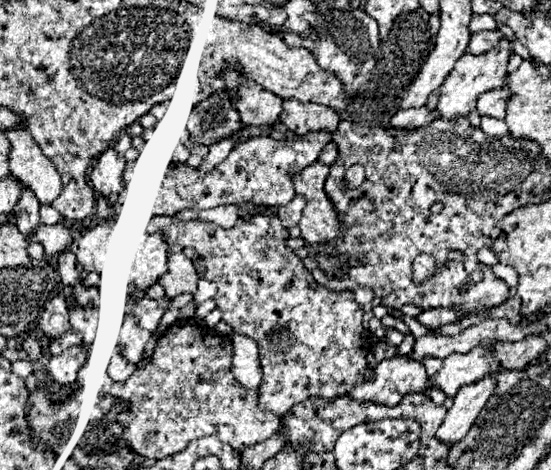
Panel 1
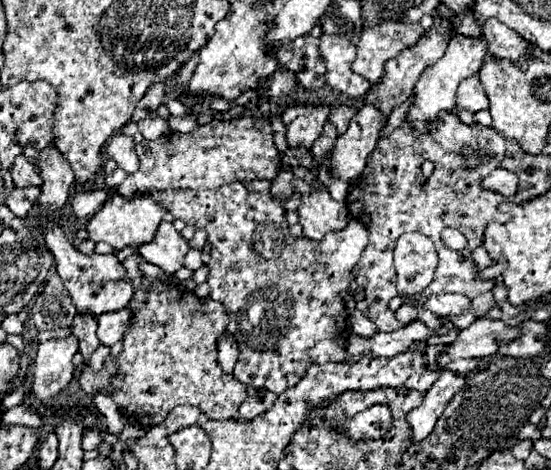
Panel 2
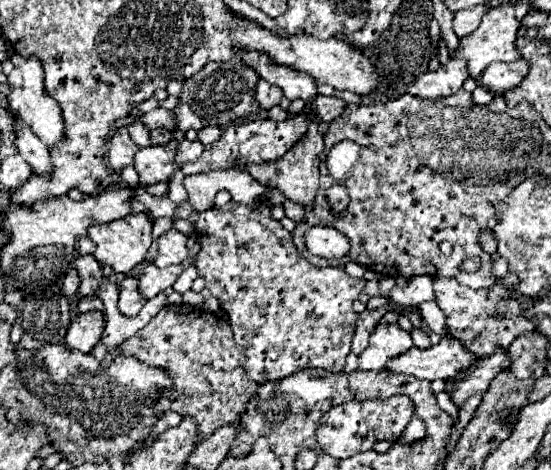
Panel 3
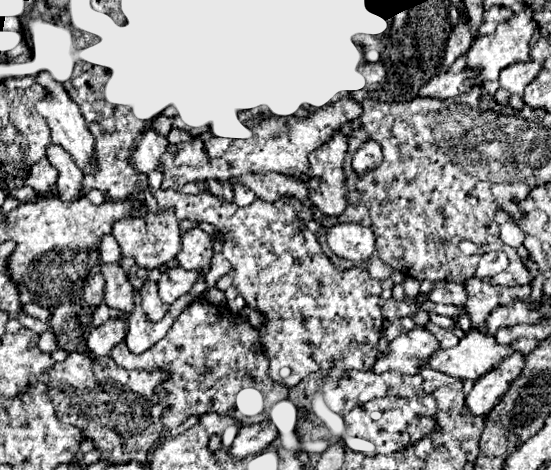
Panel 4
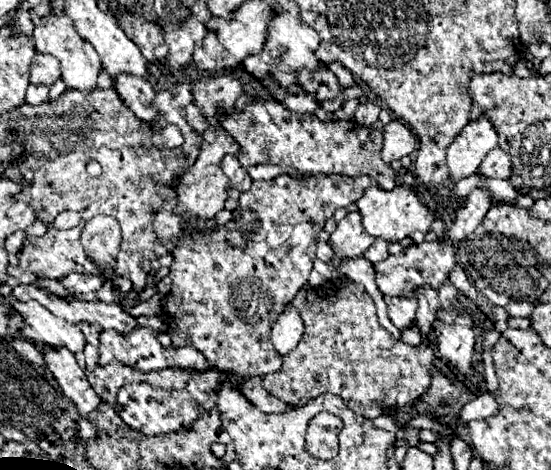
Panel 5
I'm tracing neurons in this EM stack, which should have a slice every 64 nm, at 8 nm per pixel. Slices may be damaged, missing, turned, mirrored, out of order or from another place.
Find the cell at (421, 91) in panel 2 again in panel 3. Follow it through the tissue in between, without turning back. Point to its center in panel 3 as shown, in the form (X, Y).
(494, 42)

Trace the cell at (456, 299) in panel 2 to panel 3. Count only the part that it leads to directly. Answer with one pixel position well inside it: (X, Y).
(420, 289)

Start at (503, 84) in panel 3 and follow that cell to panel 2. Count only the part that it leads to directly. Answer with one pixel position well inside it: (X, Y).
(471, 96)

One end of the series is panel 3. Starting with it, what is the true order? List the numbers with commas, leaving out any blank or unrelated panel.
3, 4, 1, 5, 2

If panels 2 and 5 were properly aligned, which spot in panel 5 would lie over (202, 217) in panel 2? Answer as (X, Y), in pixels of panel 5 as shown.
(314, 204)

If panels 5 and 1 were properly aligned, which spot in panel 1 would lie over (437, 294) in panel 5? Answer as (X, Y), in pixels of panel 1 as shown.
(74, 326)

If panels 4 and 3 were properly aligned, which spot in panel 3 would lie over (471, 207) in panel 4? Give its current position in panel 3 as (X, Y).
(449, 208)

